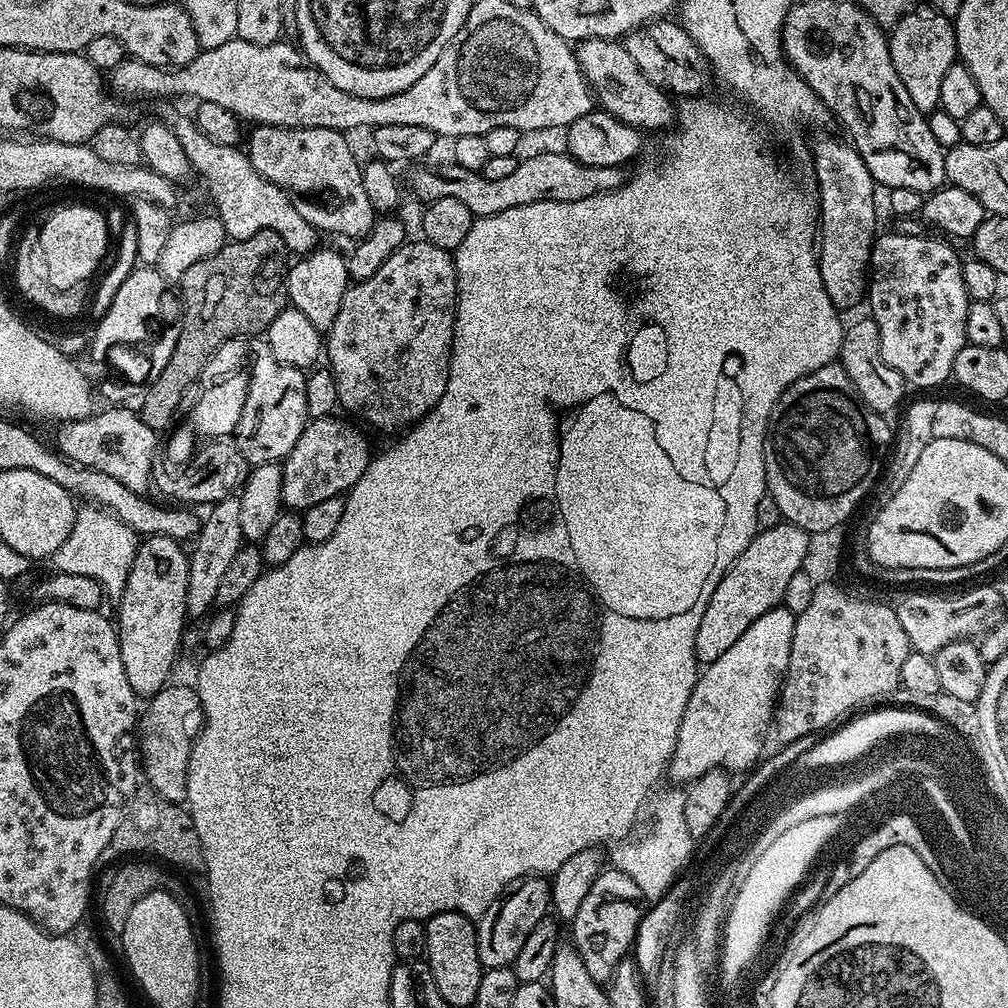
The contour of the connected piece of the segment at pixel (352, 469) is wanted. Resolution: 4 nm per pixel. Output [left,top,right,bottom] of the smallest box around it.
[282,415,374,510]

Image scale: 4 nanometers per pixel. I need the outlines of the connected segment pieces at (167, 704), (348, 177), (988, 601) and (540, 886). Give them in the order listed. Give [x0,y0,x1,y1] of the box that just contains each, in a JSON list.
[[140,685,204,803],[246,125,376,240],[895,586,1006,655],[476,875,552,968]]

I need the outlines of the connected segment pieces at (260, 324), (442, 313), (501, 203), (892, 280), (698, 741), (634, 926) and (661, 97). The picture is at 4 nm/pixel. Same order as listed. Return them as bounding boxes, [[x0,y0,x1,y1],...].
[[138,230,290,430],[326,238,456,432],[412,150,626,217],[866,230,970,388],[670,606,797,782],[570,866,642,982],[574,38,676,133]]

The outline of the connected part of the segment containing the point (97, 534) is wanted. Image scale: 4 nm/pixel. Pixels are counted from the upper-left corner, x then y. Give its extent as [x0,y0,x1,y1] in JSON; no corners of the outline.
[50,507,138,601]

